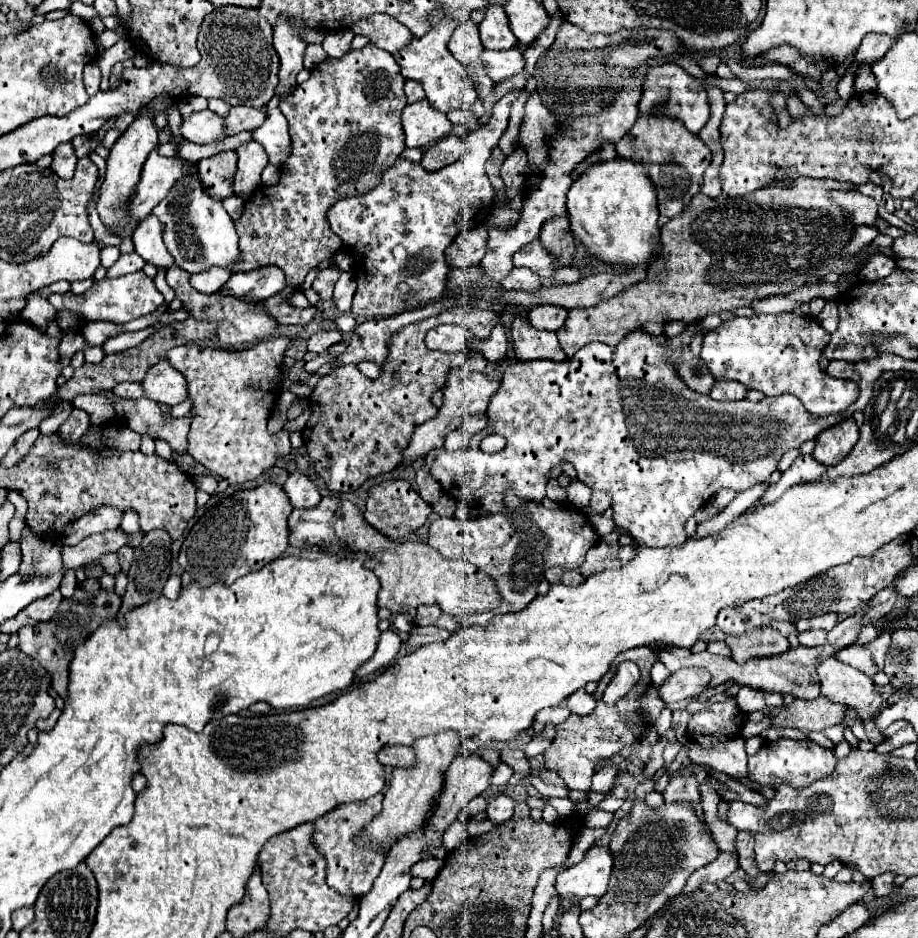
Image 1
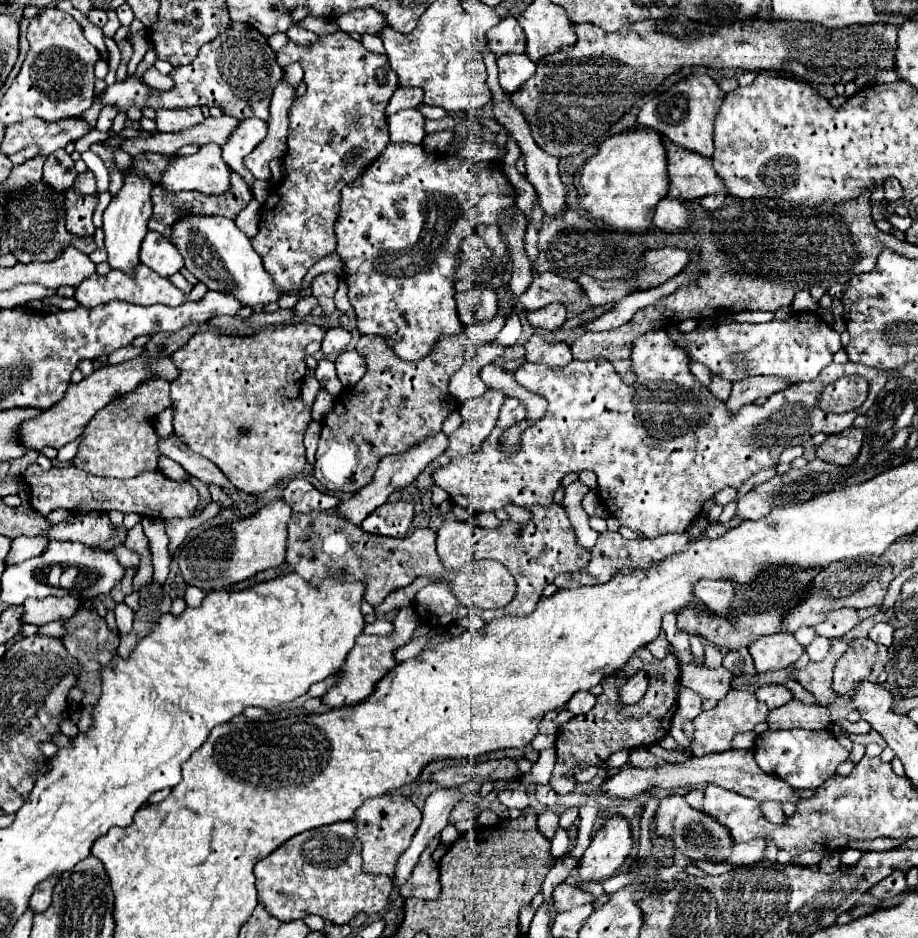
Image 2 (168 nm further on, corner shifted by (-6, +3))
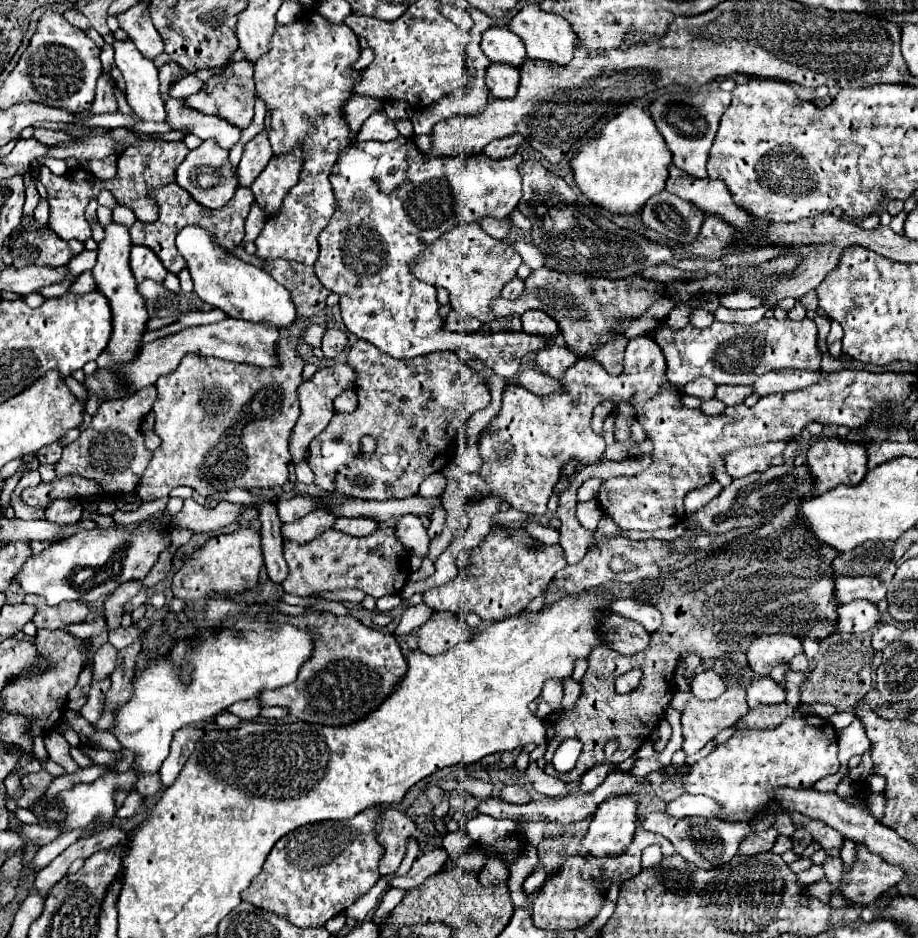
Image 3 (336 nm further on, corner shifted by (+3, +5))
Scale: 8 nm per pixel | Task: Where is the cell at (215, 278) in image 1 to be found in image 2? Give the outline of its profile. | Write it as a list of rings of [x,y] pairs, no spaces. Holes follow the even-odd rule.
[[[139,264],[135,268],[135,276],[127,276],[117,270],[115,278],[115,290],[117,300],[125,300],[139,306],[151,306],[151,304],[167,304],[167,306],[179,306],[189,300],[199,300],[207,294],[205,284],[197,284],[191,294],[181,294],[179,288],[175,288],[167,278],[161,278],[151,268]]]

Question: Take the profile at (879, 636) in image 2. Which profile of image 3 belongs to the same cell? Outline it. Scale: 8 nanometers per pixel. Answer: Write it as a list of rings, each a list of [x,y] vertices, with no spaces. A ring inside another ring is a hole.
[[[880,624],[876,628],[876,632],[872,634],[872,648],[874,650],[882,650],[886,644],[890,644],[890,640],[898,638],[900,628],[894,624]]]

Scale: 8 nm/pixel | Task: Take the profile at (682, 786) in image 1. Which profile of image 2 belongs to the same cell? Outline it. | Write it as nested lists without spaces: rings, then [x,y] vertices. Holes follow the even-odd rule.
[[[667,796],[659,802],[657,810],[655,810],[655,824],[653,824],[653,832],[657,836],[663,838],[671,838],[677,846],[677,850],[681,854],[685,854],[687,858],[693,860],[703,860],[703,862],[727,862],[727,858],[731,856],[731,846],[733,840],[729,836],[729,832],[725,830],[725,826],[719,826],[719,822],[715,822],[713,818],[705,816],[703,812],[691,808],[683,796]]]

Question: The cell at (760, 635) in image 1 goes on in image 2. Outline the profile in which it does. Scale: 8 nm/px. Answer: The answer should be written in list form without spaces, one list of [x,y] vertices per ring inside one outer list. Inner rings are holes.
[[[777,632],[771,636],[761,636],[749,646],[749,652],[753,656],[757,672],[769,672],[791,666],[799,660],[805,648],[793,638],[793,634]]]

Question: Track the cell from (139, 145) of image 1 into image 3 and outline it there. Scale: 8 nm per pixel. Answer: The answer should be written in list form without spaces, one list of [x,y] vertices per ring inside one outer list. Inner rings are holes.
[[[110,222],[104,232],[106,232],[106,236],[102,242],[98,242],[98,262],[92,268],[92,274],[96,280],[96,288],[102,294],[106,294],[106,298],[110,300],[110,308],[112,308],[112,316],[114,316],[114,332],[112,332],[110,344],[106,346],[106,352],[102,352],[96,360],[98,368],[108,368],[116,362],[126,362],[126,360],[134,358],[136,352],[140,350],[140,338],[146,332],[146,322],[148,322],[146,302],[142,300],[142,296],[138,296],[136,278],[134,278],[134,274],[130,270],[130,262],[128,262],[128,254],[132,248],[128,226]]]

